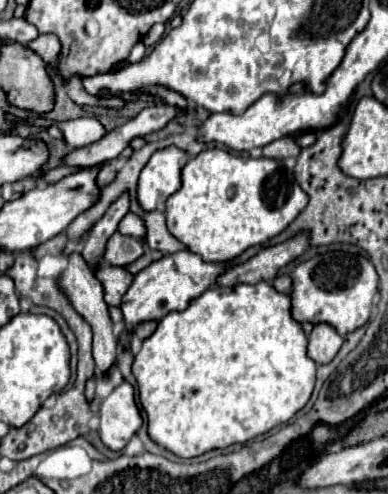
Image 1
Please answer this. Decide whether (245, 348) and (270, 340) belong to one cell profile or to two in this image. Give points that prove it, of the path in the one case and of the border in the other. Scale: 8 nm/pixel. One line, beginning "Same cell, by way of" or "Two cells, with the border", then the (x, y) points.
Same cell, by way of (263, 352)

